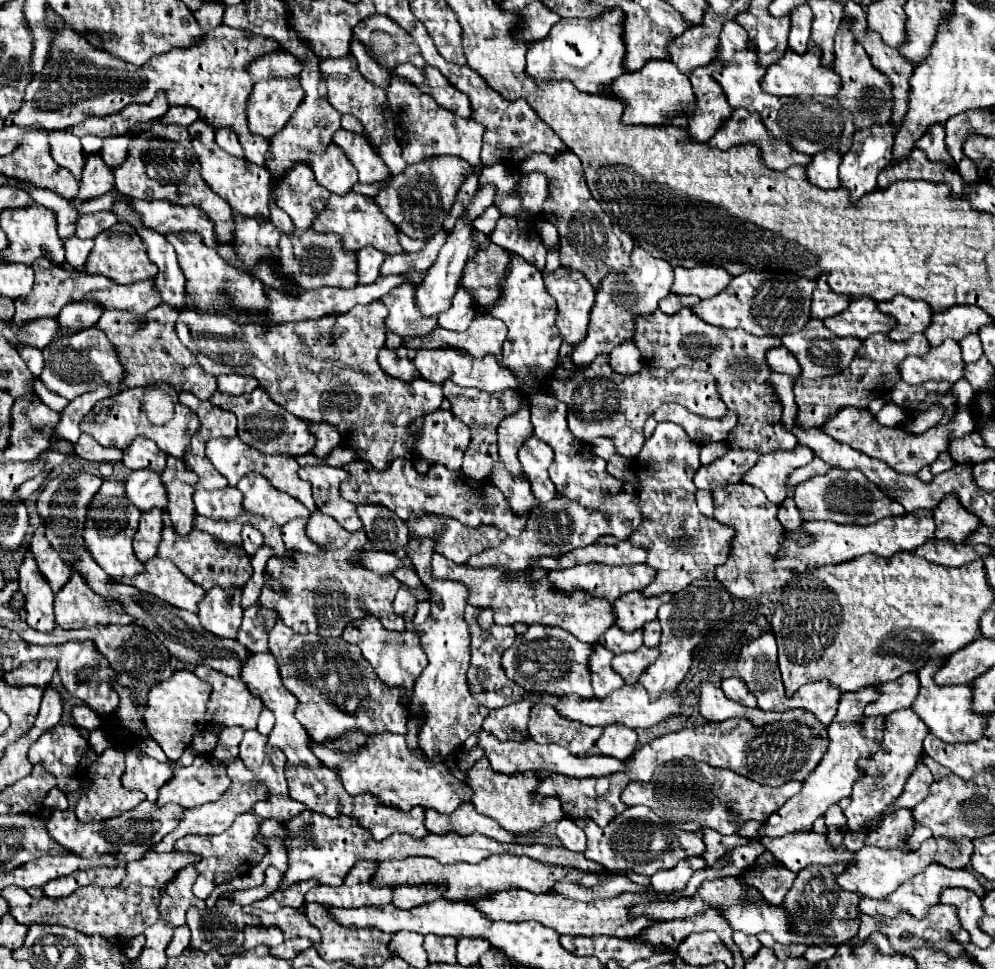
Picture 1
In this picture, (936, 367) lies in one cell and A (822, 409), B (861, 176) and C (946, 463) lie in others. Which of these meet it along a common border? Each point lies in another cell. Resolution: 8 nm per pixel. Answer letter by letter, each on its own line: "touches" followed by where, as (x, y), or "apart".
A: touches (906, 356)
B: apart
C: apart

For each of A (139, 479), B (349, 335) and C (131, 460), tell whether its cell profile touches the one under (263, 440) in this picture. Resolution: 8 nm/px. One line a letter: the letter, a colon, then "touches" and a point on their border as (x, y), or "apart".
A: apart
B: touches (280, 405)
C: apart

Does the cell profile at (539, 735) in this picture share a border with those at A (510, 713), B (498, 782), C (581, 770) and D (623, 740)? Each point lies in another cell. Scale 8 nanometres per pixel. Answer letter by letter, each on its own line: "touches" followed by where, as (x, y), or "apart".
A: touches (530, 712)
B: apart
C: touches (560, 745)
D: touches (600, 735)

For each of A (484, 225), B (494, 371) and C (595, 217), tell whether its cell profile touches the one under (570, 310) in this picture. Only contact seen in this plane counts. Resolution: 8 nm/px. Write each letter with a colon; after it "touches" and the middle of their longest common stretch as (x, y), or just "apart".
A: apart
B: apart
C: touches (582, 274)

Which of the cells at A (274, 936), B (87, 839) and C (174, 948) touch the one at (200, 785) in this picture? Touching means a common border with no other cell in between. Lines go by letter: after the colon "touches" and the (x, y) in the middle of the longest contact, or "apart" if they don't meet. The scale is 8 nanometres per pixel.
A: apart
B: touches (172, 803)
C: apart

